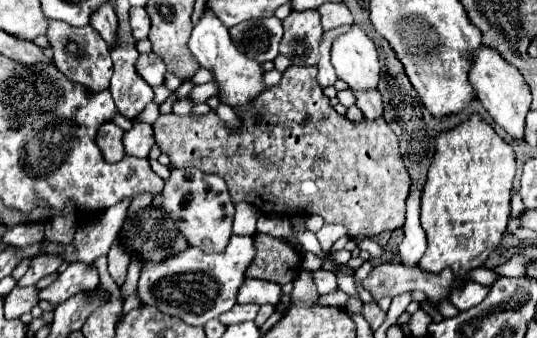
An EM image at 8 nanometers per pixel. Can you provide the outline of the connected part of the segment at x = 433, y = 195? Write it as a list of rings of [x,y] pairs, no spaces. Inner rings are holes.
[[[477,114],[461,124],[455,130],[443,132],[437,136],[437,154],[429,168],[427,184],[421,196],[421,226],[427,234],[427,252],[423,254],[419,266],[425,272],[439,274],[445,268],[451,268],[455,274],[451,288],[461,288],[469,282],[469,272],[481,268],[491,252],[499,250],[501,240],[507,232],[507,222],[511,216],[511,190],[515,178],[515,152],[511,144],[503,142],[491,126],[487,126]]]

